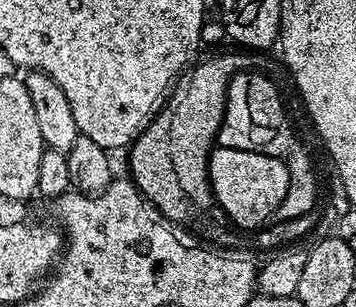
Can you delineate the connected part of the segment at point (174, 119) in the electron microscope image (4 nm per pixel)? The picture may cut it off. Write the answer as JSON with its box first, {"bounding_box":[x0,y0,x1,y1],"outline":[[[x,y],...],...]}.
{"bounding_box":[127,52,254,244],"outline":[[[249,52],[237,53],[241,54],[217,54],[214,58],[199,63],[198,66],[190,65],[176,79],[163,105],[154,113],[145,129],[133,139],[127,150],[130,170],[128,173],[131,175],[133,185],[140,190],[146,202],[154,210],[159,211],[174,227],[186,226],[187,229],[194,230],[199,237],[206,238],[201,240],[209,244],[217,244],[213,242],[219,241],[224,236],[225,230],[221,227],[221,222],[226,221],[225,209],[218,204],[213,194],[213,186],[209,182],[209,155],[215,149],[217,133],[223,124],[225,97],[231,80],[236,74],[248,71],[252,67],[249,65],[254,58],[254,55]]]}

